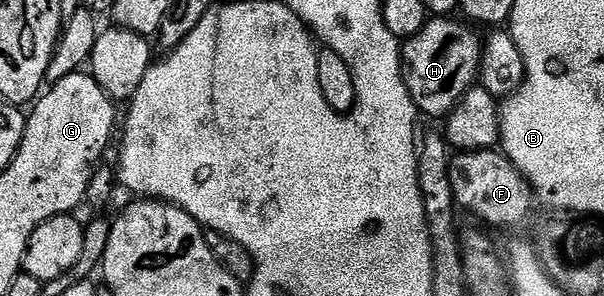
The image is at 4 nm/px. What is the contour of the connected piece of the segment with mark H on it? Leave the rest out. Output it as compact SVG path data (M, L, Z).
M432 17L402 45L402 74L415 108L430 117L445 118L458 105L459 100L477 82L479 63L482 61L483 42L481 36L469 24L454 21L453 18Z

